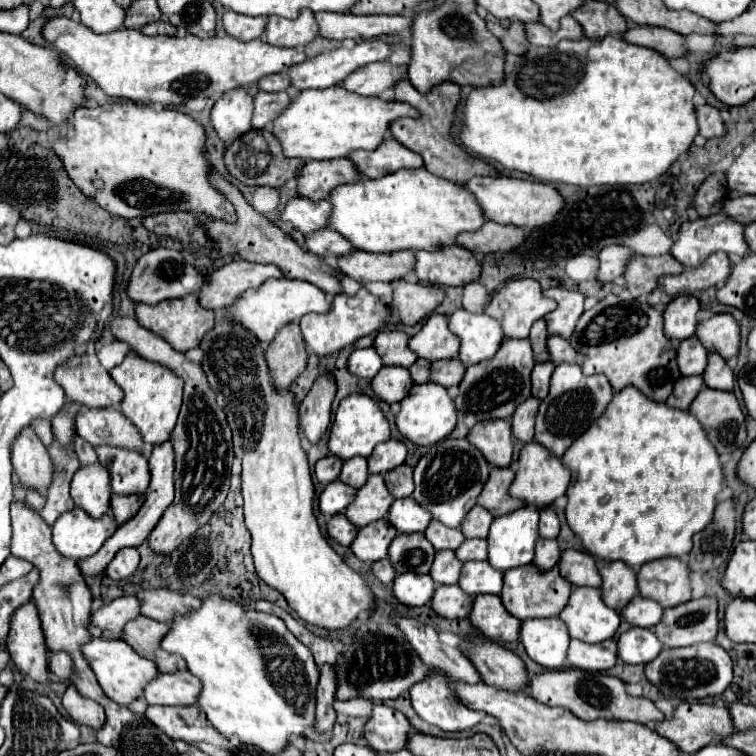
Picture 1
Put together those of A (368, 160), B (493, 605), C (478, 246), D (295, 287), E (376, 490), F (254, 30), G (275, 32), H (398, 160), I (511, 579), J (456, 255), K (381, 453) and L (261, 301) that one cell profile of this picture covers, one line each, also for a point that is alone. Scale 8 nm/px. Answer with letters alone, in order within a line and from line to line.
A H
B
C
D L
E
F
G
I
J
K

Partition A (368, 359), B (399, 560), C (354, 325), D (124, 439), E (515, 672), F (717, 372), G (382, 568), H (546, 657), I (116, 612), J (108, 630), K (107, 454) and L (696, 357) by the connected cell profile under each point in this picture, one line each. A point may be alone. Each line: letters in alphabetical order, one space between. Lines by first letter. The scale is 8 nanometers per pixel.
A
B
C
D
E
F
G
H
I J
K
L

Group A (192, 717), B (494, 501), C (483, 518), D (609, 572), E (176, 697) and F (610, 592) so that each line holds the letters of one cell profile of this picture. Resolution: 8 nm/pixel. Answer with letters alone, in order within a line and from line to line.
A
B
C
D F
E

